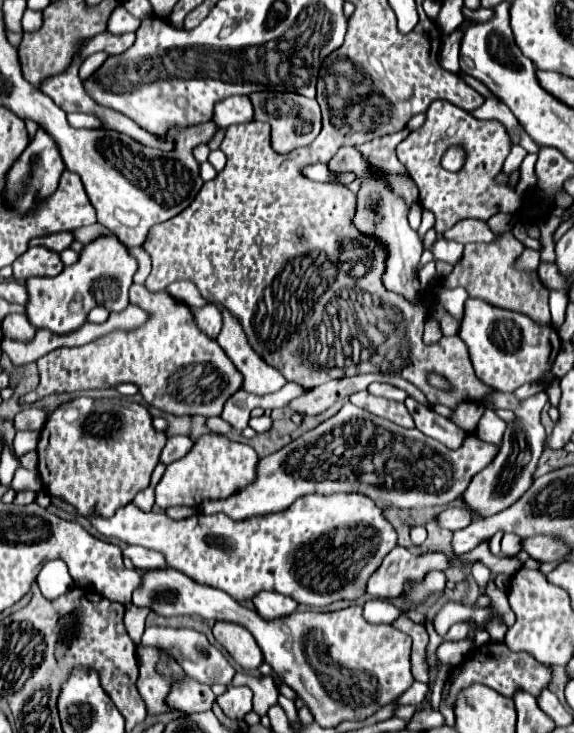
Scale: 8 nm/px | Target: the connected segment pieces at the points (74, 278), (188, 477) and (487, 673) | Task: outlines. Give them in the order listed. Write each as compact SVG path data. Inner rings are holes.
M101 236L83 246L79 260L71 266L65 266L63 272L55 278L29 278L29 304L27 318L35 328L47 328L55 334L63 334L79 328L85 322L85 316L91 308L103 306L109 312L119 312L129 304L129 286L135 274L135 260L127 248L113 236ZM75 296L81 296L81 312L71 312L69 306Z
M205 434L195 442L185 458L167 466L161 482L155 488L157 506L163 510L171 506L197 508L203 498L227 498L229 494L235 494L235 490L247 486L251 478L255 478L255 462L257 454L249 444L235 442L219 434Z
M489 644L489 648L475 648L473 656L467 656L467 660L461 664L461 672L453 680L451 692L448 693L446 699L452 708L454 708L455 698L459 690L463 690L465 686L469 686L473 682L487 684L489 688L497 690L499 694L503 694L507 698L511 698L511 694L515 694L517 688L523 688L529 694L539 696L539 690L547 688L547 684L551 682L551 668L545 666L545 664L535 662L535 658L531 658L529 654L509 650L505 644Z

